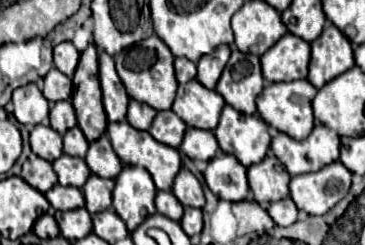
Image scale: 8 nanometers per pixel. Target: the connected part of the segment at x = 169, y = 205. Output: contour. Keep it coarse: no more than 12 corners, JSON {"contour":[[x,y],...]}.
{"contour":[[172,192],[156,194],[156,210],[170,220],[180,220],[182,204]]}

